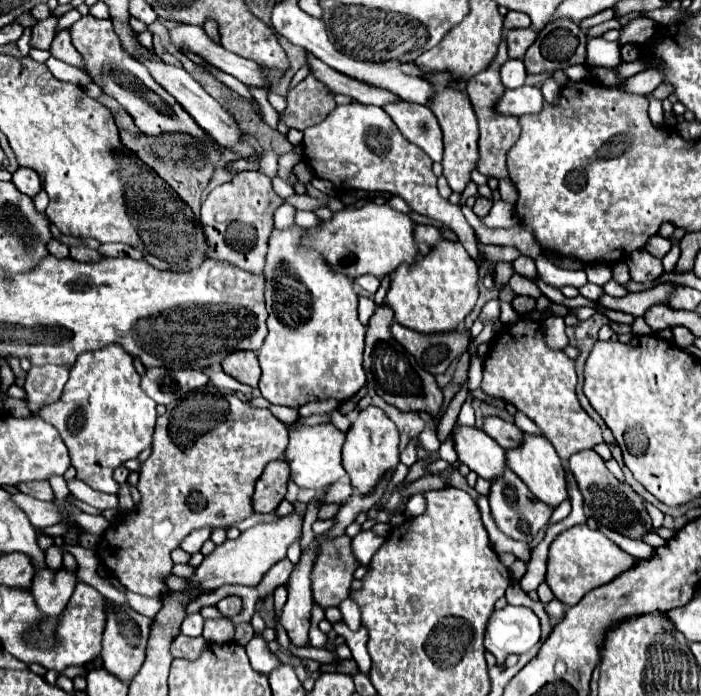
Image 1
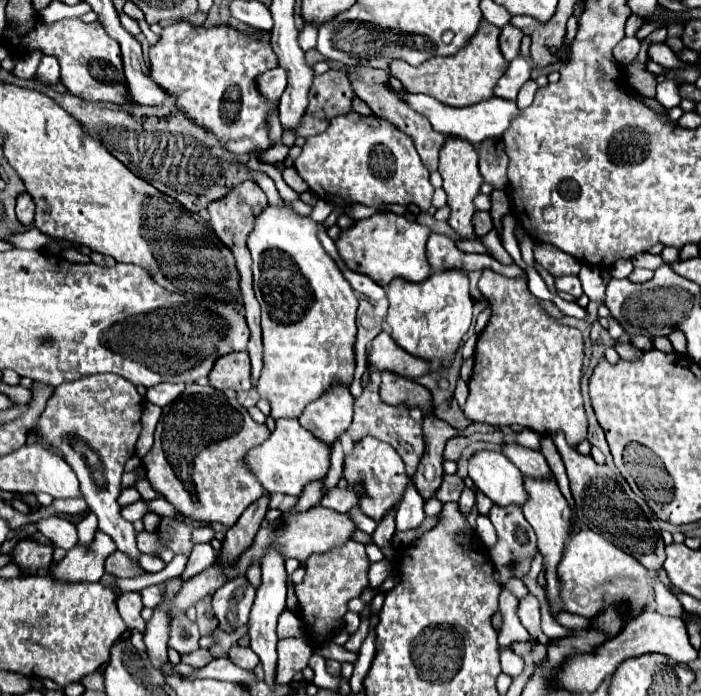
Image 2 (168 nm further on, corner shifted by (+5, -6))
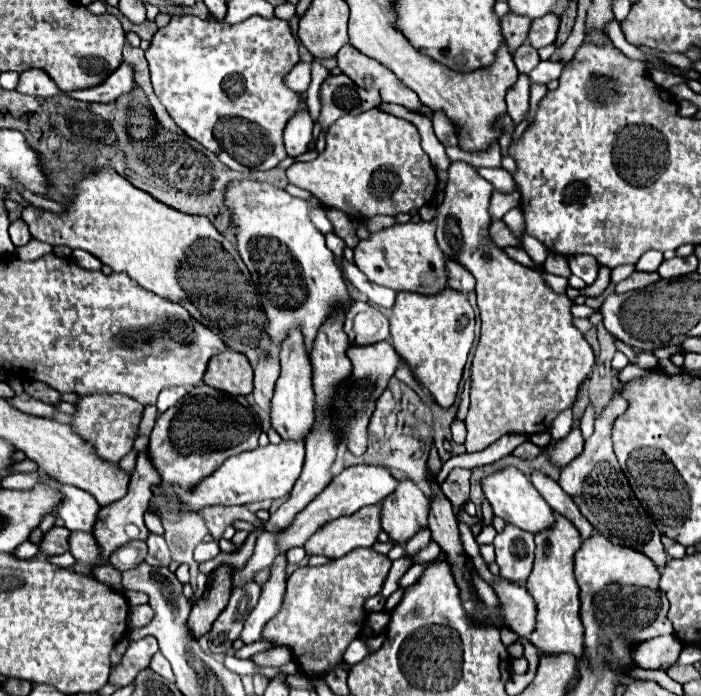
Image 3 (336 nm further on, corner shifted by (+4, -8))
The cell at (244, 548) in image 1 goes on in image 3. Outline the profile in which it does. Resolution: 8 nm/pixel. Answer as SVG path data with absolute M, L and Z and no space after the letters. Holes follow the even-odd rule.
M365 506L353 516L337 518L325 524L325 528L319 528L305 542L305 552L327 558L341 558L355 548L373 546L381 532L379 514L379 506Z

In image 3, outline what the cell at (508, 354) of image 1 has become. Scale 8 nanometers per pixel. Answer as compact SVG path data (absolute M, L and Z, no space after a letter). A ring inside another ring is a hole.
M451 162L447 170L445 200L437 216L437 242L447 258L461 262L477 280L477 306L481 316L481 338L471 364L471 406L465 418L467 452L479 452L499 440L503 434L537 434L547 432L551 422L567 408L573 408L581 382L591 372L595 356L583 334L573 326L569 312L571 300L565 294L555 294L545 286L537 270L513 262L501 248L493 246L487 228L491 216L487 212L493 186L479 172L463 162Z

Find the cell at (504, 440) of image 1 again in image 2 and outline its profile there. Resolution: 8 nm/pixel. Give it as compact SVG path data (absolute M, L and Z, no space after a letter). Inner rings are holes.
M504 444L504 456L510 458L516 464L516 468L528 478L548 478L550 476L550 468L542 452L516 446L516 444Z

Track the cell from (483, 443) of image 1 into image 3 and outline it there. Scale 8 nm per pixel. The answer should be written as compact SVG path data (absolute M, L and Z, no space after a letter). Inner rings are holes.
M513 466L501 468L493 474L489 474L487 478L483 478L481 488L483 488L483 494L489 500L495 516L503 518L507 524L515 524L533 534L541 532L553 524L553 514L551 514L549 504L543 500L543 496L535 490L531 480L521 470L517 470Z

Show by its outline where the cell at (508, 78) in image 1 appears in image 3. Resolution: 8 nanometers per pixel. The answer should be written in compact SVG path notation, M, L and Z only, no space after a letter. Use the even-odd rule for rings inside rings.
M519 74L517 82L509 90L509 94L505 96L505 100L507 100L507 114L513 118L515 124L519 124L523 114L529 110L529 86L531 86L529 76L527 74Z

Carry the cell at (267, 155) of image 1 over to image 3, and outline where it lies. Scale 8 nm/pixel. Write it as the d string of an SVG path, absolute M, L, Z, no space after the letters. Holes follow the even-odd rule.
M299 62L287 76L285 76L285 86L293 88L295 92L305 92L311 82L311 64Z

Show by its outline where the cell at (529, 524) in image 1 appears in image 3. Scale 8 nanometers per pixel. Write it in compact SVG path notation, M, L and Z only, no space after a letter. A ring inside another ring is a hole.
M505 524L505 528L495 536L493 546L501 576L509 580L527 580L535 560L533 534L513 524Z

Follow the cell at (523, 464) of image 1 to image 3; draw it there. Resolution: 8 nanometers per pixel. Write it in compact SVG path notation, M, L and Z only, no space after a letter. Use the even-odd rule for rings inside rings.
M553 512L553 516L555 516L553 528L545 528L541 534L535 534L535 544L537 544L535 564L533 564L533 570L527 578L527 590L535 598L537 610L539 610L537 628L531 634L531 640L545 654L569 652L579 658L579 656L583 656L583 624L579 620L579 586L573 576L573 554L581 546L581 536L577 534L577 528L567 518L561 518L557 512Z

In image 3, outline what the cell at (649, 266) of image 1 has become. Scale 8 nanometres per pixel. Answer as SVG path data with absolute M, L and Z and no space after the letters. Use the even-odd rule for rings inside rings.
M635 270L627 280L619 282L615 286L615 292L621 294L621 292L629 292L629 290L639 290L639 288L645 288L645 286L657 282L657 280L659 280L657 272L639 272L639 270Z

